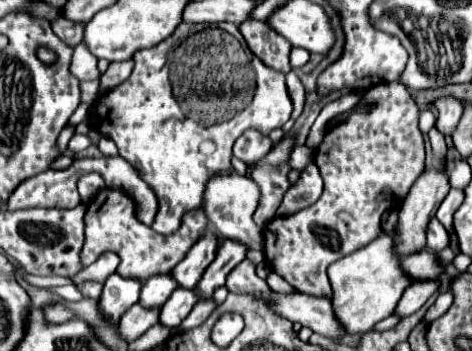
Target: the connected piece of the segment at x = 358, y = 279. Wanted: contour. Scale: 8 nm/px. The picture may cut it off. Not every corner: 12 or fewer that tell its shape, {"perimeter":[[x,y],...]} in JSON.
{"perimeter":[[381,234],[329,268],[347,334],[393,314],[411,280]]}

